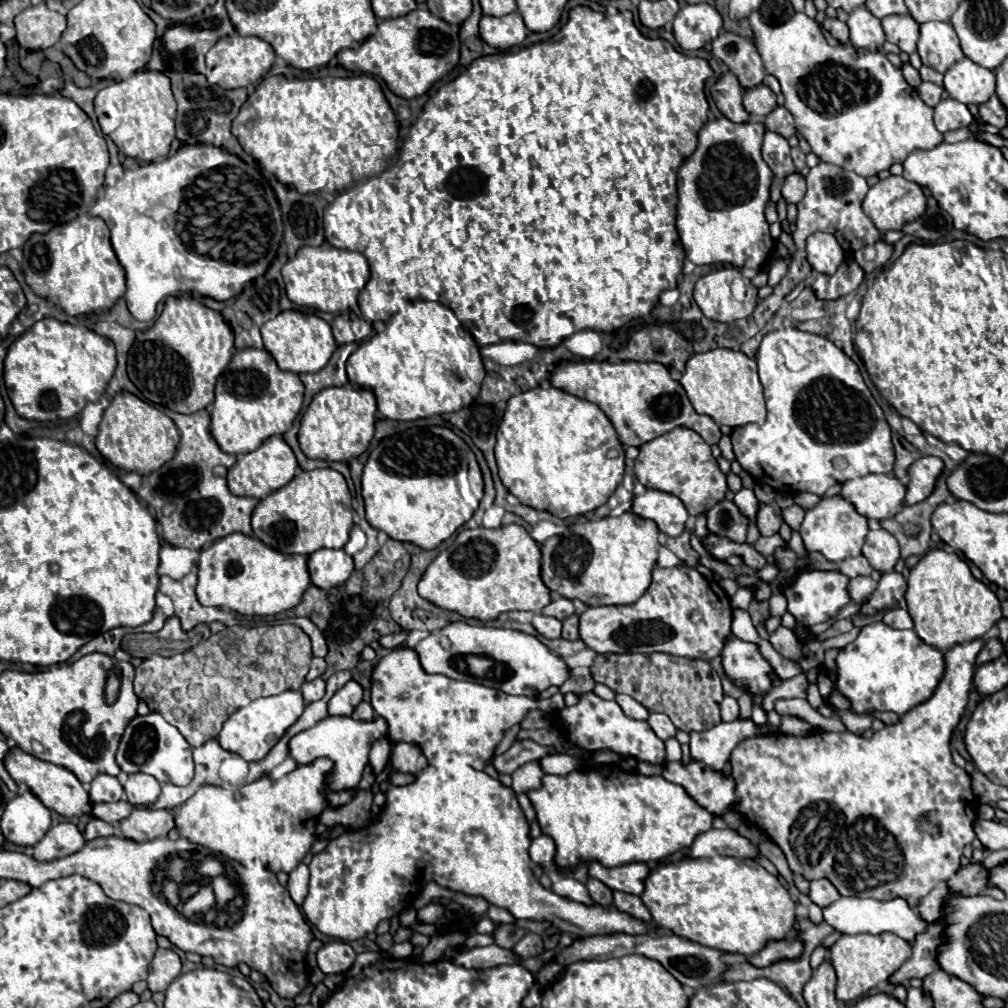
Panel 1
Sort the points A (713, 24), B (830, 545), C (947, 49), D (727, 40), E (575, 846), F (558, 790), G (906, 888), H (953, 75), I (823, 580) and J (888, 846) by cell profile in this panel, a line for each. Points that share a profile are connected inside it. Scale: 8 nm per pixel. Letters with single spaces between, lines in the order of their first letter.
A
B
C
D
E F
G J
H
I

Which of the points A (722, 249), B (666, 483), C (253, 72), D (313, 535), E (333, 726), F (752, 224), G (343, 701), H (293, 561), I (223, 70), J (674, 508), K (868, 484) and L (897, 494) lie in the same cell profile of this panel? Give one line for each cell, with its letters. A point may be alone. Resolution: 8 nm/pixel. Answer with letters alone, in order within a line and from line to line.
A F
B
C I
D
E
G
H
J
K L

